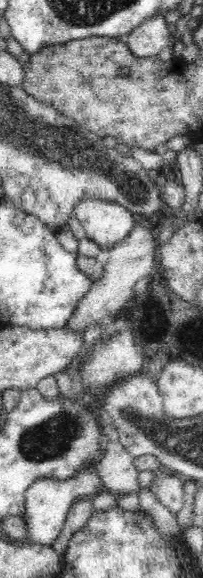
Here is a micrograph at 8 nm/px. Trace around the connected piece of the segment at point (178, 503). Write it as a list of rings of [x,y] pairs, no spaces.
[[[160,466],[153,471],[153,480],[149,489],[158,498],[162,505],[166,506],[174,516],[184,505],[184,476]]]

